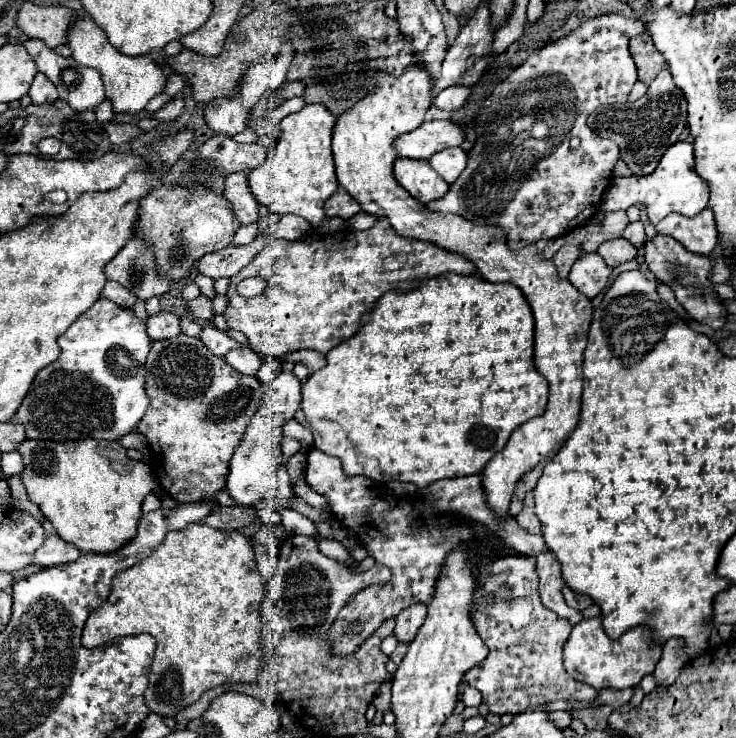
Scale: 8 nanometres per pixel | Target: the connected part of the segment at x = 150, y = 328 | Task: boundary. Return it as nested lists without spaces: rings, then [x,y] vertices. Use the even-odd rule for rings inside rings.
[[[158,312],[146,318],[146,332],[152,340],[162,340],[162,338],[172,338],[180,332],[180,320],[172,312]]]

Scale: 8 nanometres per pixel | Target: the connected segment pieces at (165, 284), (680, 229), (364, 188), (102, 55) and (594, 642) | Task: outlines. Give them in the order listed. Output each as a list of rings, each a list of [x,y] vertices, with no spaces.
[[[142,238],[128,240],[128,244],[106,266],[106,276],[142,300],[172,290],[170,278],[158,272],[154,248],[148,242],[142,242]]]
[[[710,208],[688,218],[682,214],[668,214],[656,224],[658,234],[676,238],[686,250],[696,254],[710,254],[718,244],[718,230],[714,212]]]
[[[420,62],[410,64],[400,76],[374,70],[372,78],[376,88],[358,100],[352,108],[342,112],[334,124],[332,150],[340,186],[360,202],[364,212],[392,218],[392,226],[398,234],[406,238],[430,240],[440,248],[464,254],[476,264],[478,272],[488,282],[508,282],[518,286],[534,314],[534,364],[550,384],[546,410],[542,416],[536,416],[516,428],[510,434],[504,450],[500,450],[480,474],[488,508],[498,514],[500,520],[506,520],[518,480],[536,468],[558,444],[562,444],[580,422],[580,396],[584,386],[582,354],[592,320],[592,302],[574,290],[568,280],[558,278],[552,260],[540,258],[540,248],[526,246],[520,252],[510,252],[506,248],[504,230],[498,226],[472,224],[458,214],[424,212],[424,204],[412,198],[392,176],[392,164],[396,160],[392,140],[398,134],[410,132],[424,122],[424,116],[434,100],[434,80]]]
[[[76,14],[76,18],[72,20],[70,28],[68,28],[68,40],[66,46],[72,50],[72,58],[80,64],[80,66],[90,66],[96,68],[102,74],[102,82],[106,88],[106,96],[112,100],[114,112],[130,112],[136,114],[140,110],[146,108],[148,100],[154,98],[156,94],[160,94],[164,90],[166,84],[166,76],[160,70],[160,66],[148,56],[126,56],[122,52],[118,52],[106,38],[104,30],[96,26],[96,22],[88,16]]]
[[[584,618],[572,628],[568,642],[564,644],[564,668],[566,672],[584,684],[590,684],[596,690],[602,688],[632,688],[650,674],[662,656],[662,644],[654,638],[650,626],[636,626],[624,632],[620,638],[610,638],[602,628],[602,618]]]

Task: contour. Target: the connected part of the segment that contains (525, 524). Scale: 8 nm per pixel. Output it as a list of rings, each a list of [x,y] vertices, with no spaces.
[[[526,494],[524,498],[524,508],[522,512],[514,518],[526,532],[530,534],[542,534],[542,526],[540,526],[540,520],[538,516],[534,514],[534,496],[532,494]]]

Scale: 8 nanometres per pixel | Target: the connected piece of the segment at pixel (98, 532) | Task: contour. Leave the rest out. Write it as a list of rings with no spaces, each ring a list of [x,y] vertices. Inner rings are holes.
[[[24,440],[18,446],[18,454],[24,460],[20,478],[28,490],[28,498],[38,504],[44,518],[50,518],[60,538],[74,544],[82,552],[114,552],[124,546],[136,534],[144,496],[158,488],[152,468],[140,460],[128,458],[126,450],[118,442],[110,440]]]

